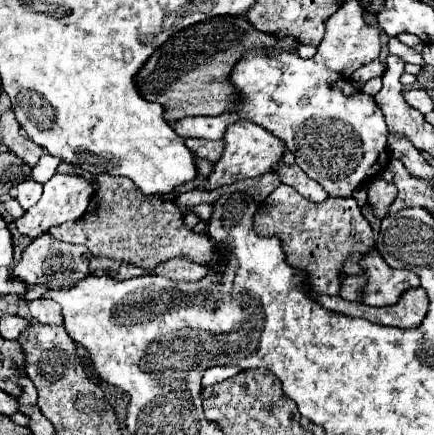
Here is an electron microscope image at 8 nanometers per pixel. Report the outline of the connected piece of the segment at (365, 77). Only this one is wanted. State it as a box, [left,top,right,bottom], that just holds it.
[351,59,383,85]

